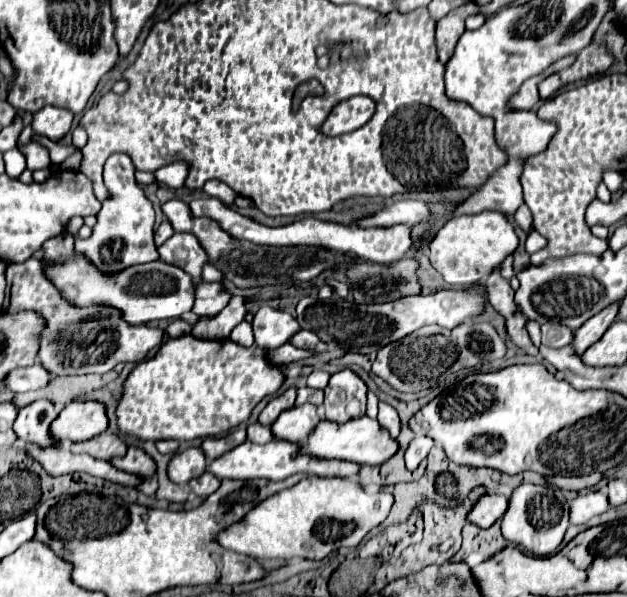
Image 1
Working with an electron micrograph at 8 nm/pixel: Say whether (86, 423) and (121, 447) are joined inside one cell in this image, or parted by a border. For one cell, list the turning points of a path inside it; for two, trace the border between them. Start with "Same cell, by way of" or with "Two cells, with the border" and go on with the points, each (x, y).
Two cells, with the border (69, 446), (70, 443), (84, 442), (90, 440), (91, 438), (94, 438), (95, 436), (98, 436), (99, 434), (102, 434), (103, 432), (108, 431)

